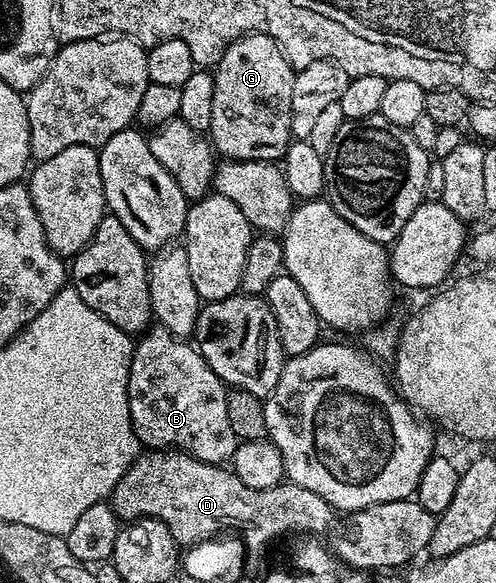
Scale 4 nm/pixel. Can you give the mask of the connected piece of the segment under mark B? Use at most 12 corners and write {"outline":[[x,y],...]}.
{"outline":[[151,327],[130,357],[139,445],[225,465],[227,385]]}

